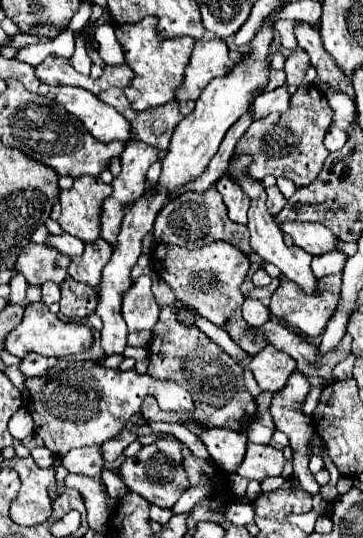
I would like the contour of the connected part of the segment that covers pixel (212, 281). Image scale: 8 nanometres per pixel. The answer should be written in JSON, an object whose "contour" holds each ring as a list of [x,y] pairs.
{"contour":[[[212,243],[202,249],[190,251],[176,245],[158,245],[154,251],[154,261],[158,263],[156,273],[166,279],[166,283],[176,293],[176,299],[184,301],[190,307],[196,307],[202,317],[224,329],[230,339],[248,355],[256,355],[268,345],[262,335],[250,333],[246,321],[242,319],[244,295],[240,291],[240,285],[248,273],[250,261],[238,247],[230,243]]]}

